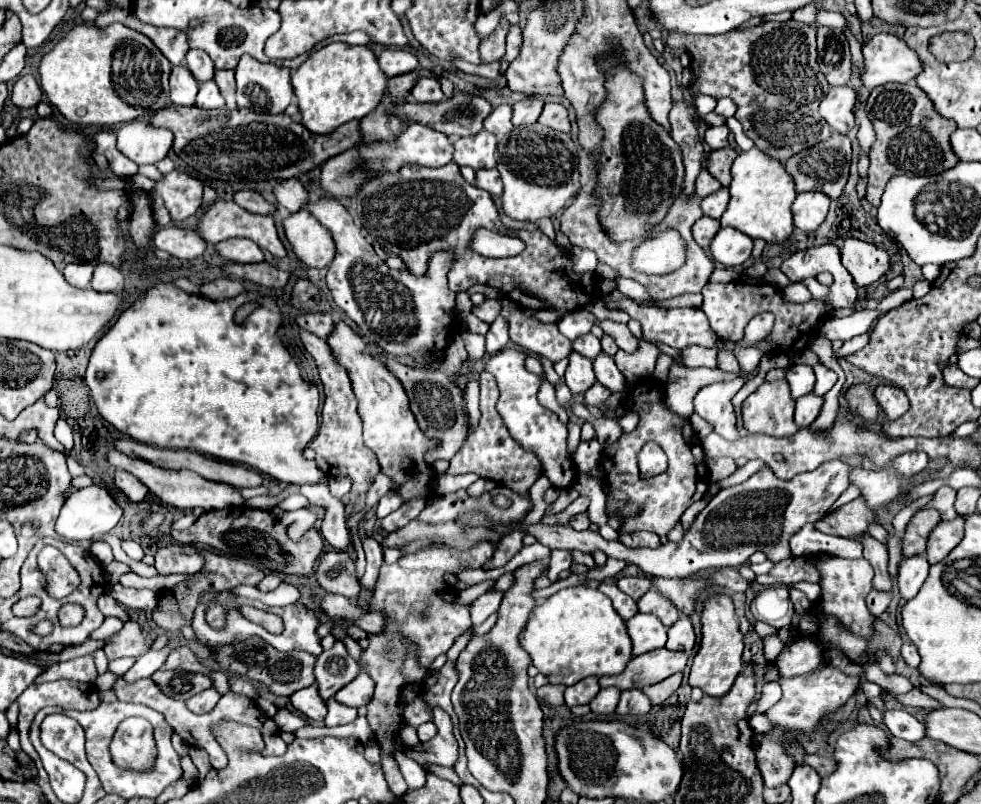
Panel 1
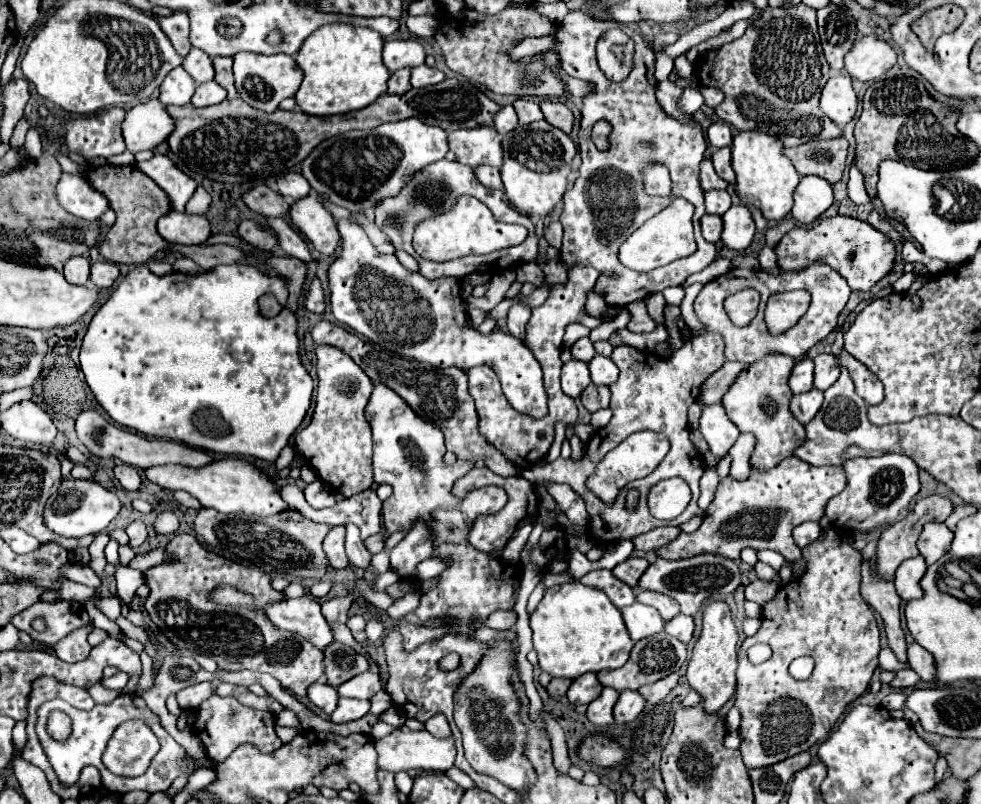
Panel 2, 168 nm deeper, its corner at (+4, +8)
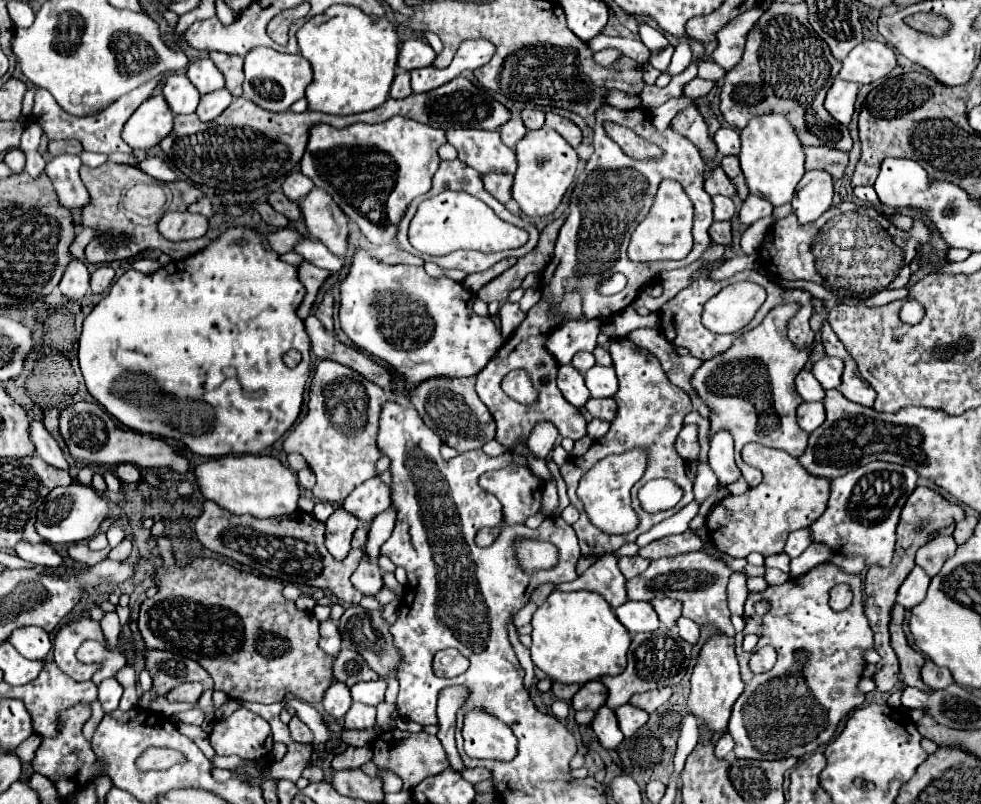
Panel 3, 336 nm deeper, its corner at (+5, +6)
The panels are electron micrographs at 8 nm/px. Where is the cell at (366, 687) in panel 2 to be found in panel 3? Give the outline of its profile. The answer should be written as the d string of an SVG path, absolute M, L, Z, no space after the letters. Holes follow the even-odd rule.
M383 679L357 683L351 687L351 697L353 697L353 701L365 703L365 705L377 705L383 701L385 689L387 689L387 683Z

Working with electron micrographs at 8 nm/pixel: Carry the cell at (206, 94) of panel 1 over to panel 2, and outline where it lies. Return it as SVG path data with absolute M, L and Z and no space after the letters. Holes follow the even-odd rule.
M210 81L210 83L198 85L198 89L192 97L192 105L194 107L210 107L210 105L222 103L224 99L226 99L226 89L220 87L216 81Z

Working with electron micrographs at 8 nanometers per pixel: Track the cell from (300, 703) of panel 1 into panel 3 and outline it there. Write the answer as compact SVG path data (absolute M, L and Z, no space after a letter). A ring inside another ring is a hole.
M333 681L331 687L325 691L323 695L323 709L333 717L333 719L343 719L349 705L351 705L351 695L349 695L349 687Z

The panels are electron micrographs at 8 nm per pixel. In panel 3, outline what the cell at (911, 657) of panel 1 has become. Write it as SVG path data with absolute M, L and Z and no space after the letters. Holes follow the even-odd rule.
M927 659L925 665L921 667L921 679L931 689L945 689L945 687L949 687L953 683L953 677L951 677L949 669L937 667L931 659Z

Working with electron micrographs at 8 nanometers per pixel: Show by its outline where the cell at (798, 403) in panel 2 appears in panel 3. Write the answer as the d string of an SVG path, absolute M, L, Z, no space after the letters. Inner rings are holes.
M805 401L797 409L797 423L803 431L811 433L825 421L825 409L821 401Z

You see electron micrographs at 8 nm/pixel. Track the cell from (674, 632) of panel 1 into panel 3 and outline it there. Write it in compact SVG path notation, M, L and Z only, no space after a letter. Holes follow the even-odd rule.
M685 617L677 619L677 627L679 627L679 635L687 641L687 643L695 643L699 639L699 625L695 621L689 621Z

